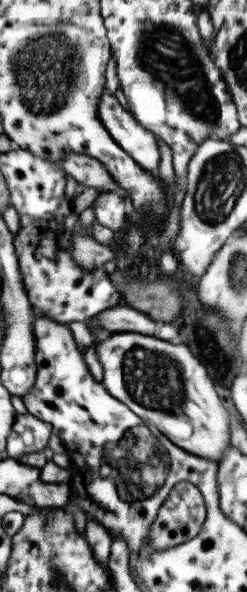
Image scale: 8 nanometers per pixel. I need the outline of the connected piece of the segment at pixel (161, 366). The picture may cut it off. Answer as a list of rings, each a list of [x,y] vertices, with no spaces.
[[[112,332],[92,345],[102,367],[101,383],[111,397],[143,421],[152,423],[169,442],[217,463],[230,444],[230,407],[217,395],[206,367],[185,344],[171,344],[153,335]]]

